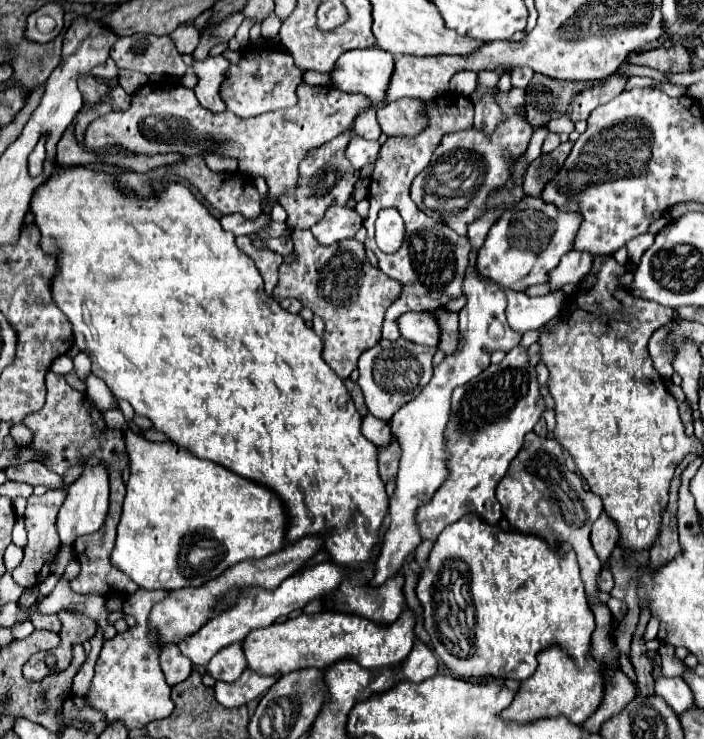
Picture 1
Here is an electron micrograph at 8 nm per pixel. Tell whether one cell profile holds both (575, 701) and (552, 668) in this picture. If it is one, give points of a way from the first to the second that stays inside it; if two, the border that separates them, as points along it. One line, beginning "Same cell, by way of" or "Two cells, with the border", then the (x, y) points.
Same cell, by way of (559, 695)

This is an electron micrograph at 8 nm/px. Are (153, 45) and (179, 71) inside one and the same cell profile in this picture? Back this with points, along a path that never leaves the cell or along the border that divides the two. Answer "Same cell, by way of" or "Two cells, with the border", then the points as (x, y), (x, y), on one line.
Same cell, by way of (161, 64)

